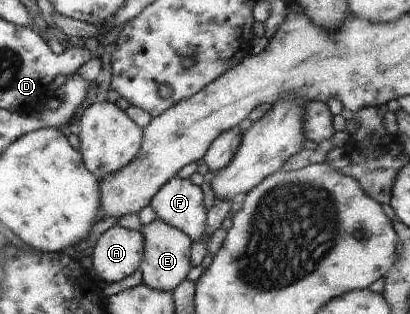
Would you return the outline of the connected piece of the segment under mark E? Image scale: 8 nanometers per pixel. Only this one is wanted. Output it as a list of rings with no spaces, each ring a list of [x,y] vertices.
[[[156,219],[150,225],[143,225],[140,230],[144,232],[147,243],[145,258],[140,265],[142,283],[158,291],[173,292],[186,279],[186,274],[191,268],[191,239],[180,229],[160,219]]]

